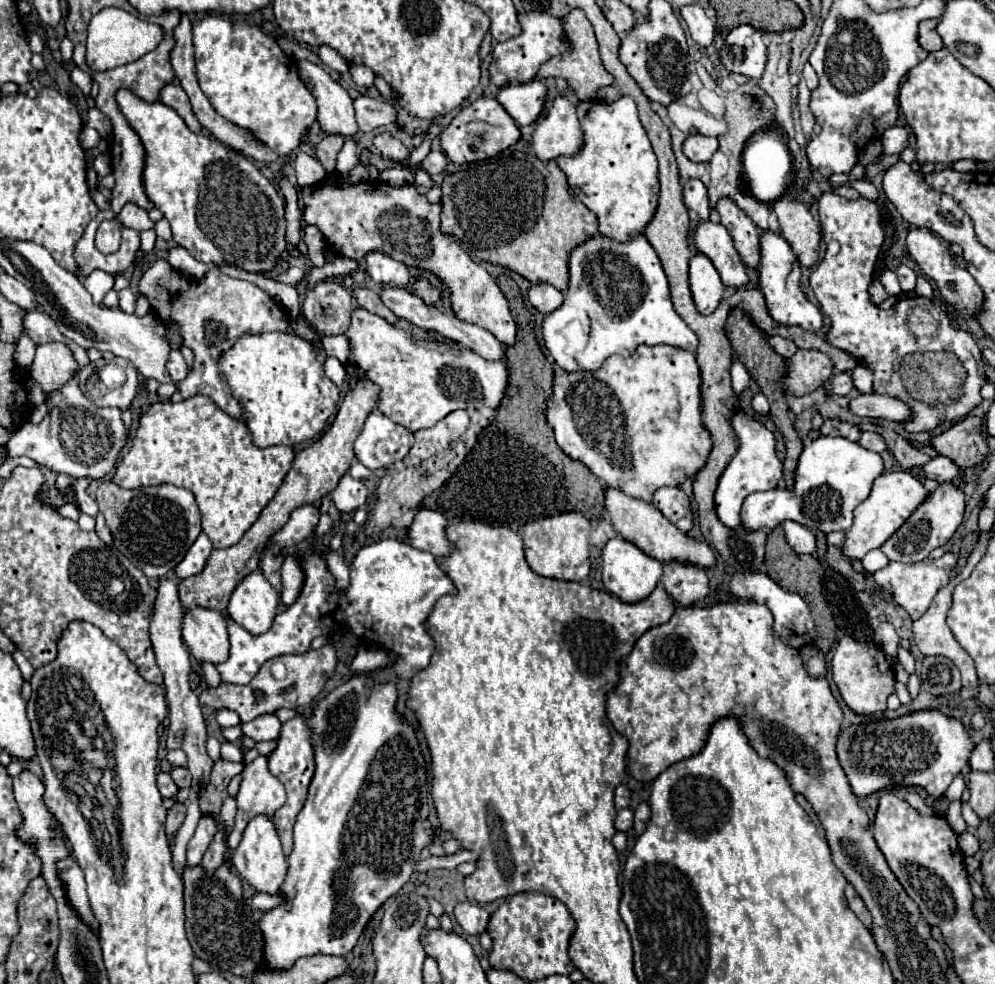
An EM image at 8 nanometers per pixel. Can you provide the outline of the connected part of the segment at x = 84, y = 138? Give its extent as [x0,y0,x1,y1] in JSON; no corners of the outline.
[79,127,101,149]

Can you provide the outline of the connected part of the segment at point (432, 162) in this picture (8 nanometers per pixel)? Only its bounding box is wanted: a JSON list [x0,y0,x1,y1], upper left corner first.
[423,151,447,175]

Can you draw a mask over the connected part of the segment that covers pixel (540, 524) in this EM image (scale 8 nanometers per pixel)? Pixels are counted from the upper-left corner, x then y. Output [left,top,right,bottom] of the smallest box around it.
[523,513,591,581]

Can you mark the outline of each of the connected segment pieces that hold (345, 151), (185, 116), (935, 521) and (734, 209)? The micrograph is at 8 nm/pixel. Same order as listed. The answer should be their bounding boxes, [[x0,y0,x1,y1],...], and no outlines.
[[337,137,359,175],[159,83,201,133],[881,483,965,563],[717,197,759,267]]

